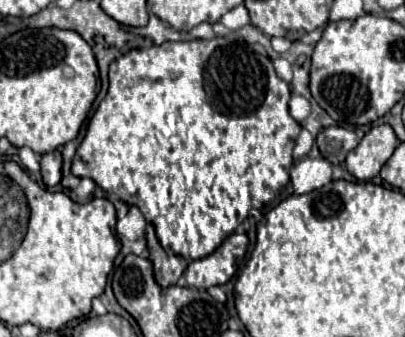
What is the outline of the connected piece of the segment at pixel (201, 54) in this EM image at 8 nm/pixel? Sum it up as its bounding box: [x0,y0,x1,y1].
[73,36,301,260]

